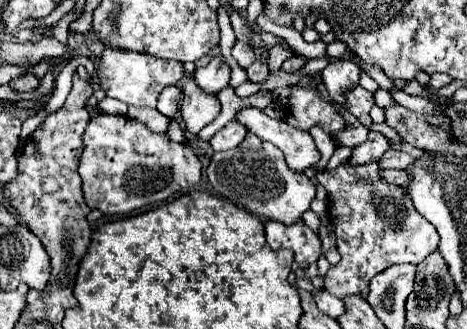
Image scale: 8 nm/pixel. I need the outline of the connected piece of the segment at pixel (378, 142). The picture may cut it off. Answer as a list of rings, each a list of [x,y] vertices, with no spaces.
[[[370,131],[368,141],[358,145],[352,151],[352,155],[348,157],[348,163],[350,165],[364,165],[364,163],[376,161],[376,159],[380,159],[380,155],[384,155],[386,149],[388,149],[388,139],[376,131]]]

